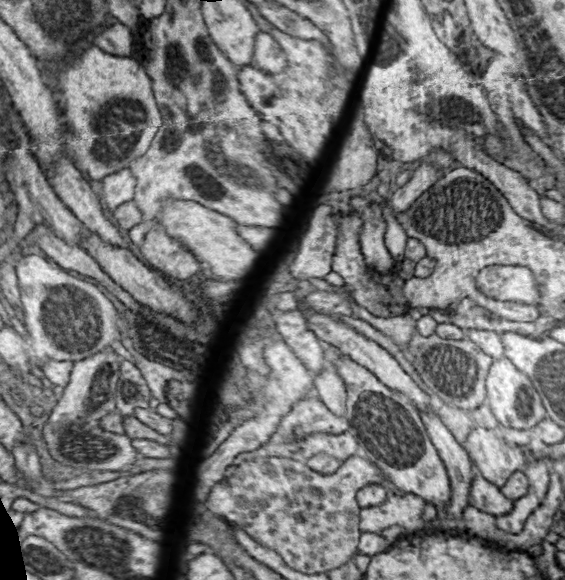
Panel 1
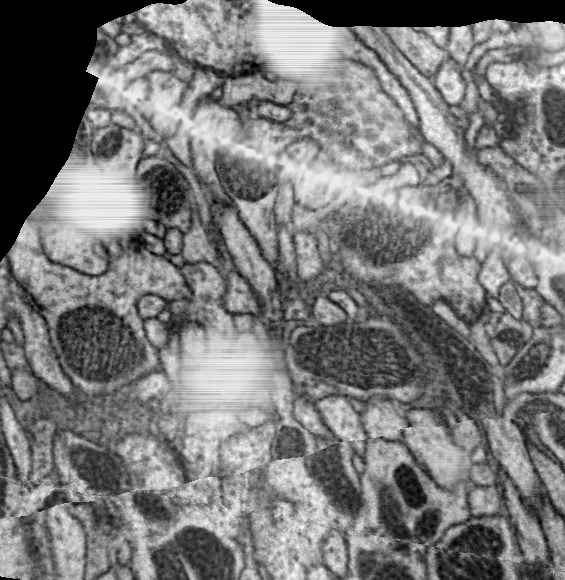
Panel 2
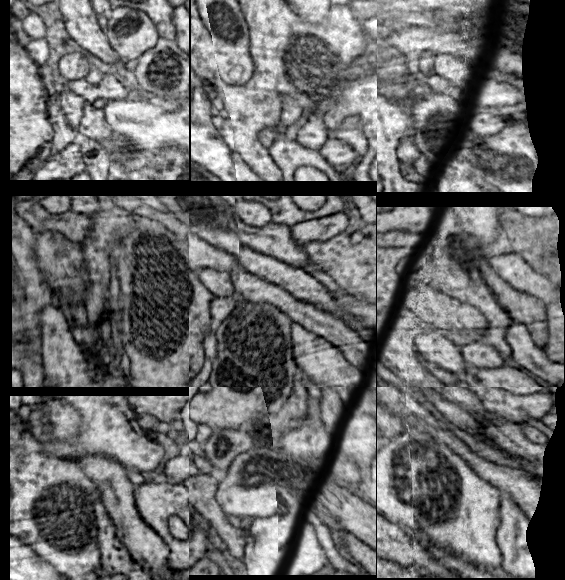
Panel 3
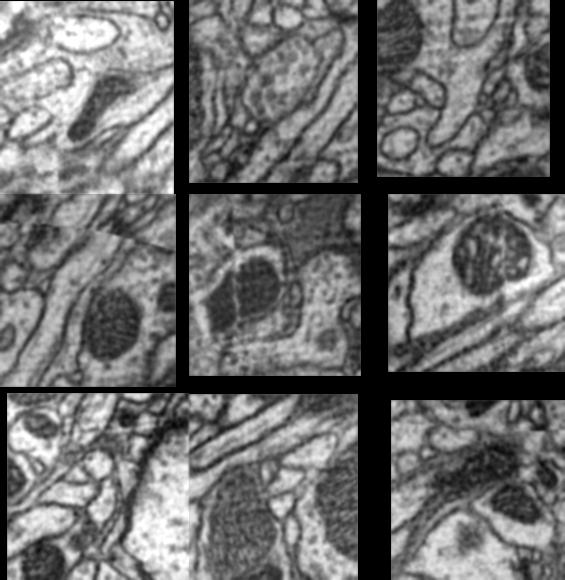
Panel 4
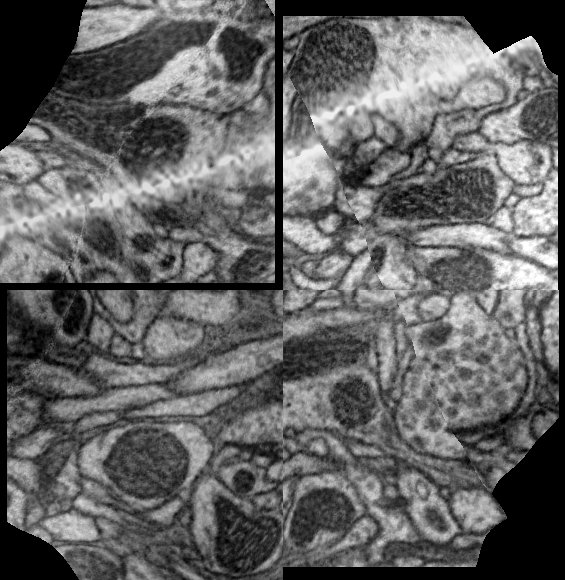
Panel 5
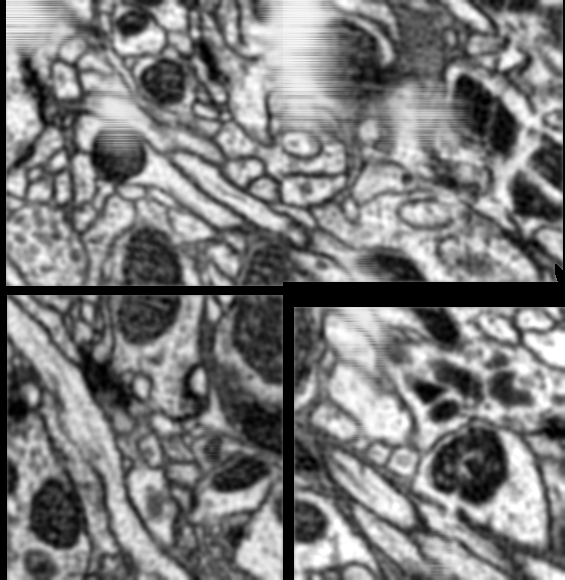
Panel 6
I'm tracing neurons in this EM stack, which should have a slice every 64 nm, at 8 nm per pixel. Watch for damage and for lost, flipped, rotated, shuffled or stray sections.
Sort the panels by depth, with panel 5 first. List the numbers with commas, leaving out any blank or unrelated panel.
5, 1, 2, 6, 4, 3

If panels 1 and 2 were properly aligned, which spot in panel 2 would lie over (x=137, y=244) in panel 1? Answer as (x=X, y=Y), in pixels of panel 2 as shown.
(x=481, y=450)

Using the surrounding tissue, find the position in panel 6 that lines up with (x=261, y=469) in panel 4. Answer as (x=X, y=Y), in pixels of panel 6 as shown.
(x=245, y=247)

